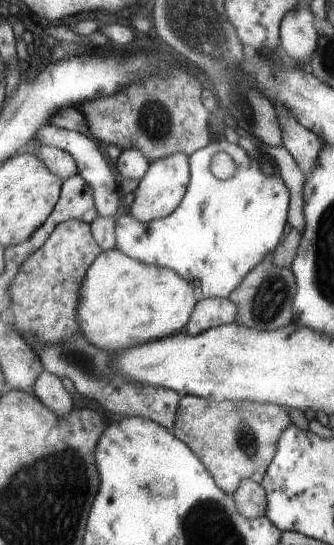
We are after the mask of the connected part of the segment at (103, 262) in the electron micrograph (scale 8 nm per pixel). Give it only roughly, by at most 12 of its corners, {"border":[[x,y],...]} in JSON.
{"border":[[104,251],[84,277],[80,332],[120,353],[185,331],[196,287]]}

